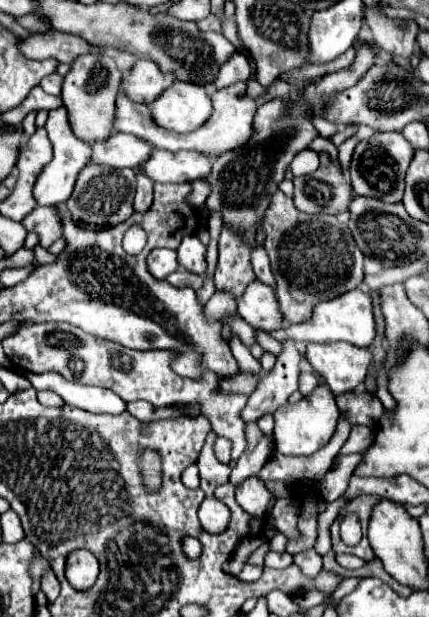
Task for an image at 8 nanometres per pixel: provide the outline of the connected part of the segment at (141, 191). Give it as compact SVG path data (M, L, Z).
M135 173L137 175L137 195L135 195L135 211L147 211L151 201L153 201L153 181L143 175L143 173Z

